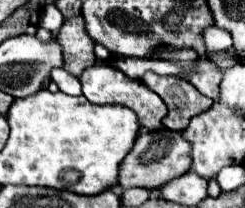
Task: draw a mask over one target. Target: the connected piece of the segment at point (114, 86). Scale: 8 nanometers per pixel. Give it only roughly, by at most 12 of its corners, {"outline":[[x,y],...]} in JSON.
{"outline":[[111,65],[79,75],[83,95],[97,105],[119,103],[155,131],[167,115],[157,93]]}

